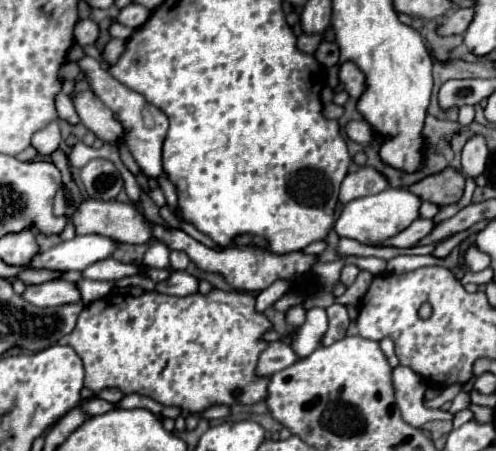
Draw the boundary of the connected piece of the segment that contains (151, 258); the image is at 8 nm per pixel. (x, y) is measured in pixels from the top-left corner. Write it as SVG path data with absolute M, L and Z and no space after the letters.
M154 243L148 247L142 263L148 267L156 267L156 269L168 269L170 267L170 249L164 243Z

